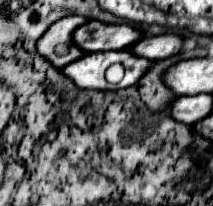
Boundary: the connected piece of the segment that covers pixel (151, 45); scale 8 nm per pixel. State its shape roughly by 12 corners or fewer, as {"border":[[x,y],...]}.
{"border":[[178,35],[142,37],[128,51],[156,61],[182,49]]}

